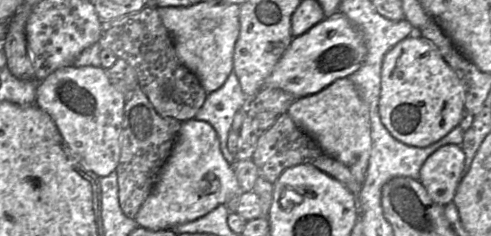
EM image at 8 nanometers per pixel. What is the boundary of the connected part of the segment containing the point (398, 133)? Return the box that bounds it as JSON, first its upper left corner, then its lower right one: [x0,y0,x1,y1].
[379,32,465,147]

